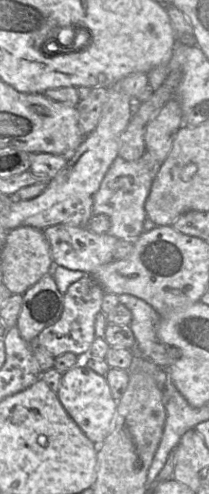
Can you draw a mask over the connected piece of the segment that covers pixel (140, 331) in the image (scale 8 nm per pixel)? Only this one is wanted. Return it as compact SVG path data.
M129 294L117 295L120 304L125 305L132 313L130 328L134 334L136 343L143 353L143 357L149 357L152 346L159 342L157 327L161 316L144 300Z

